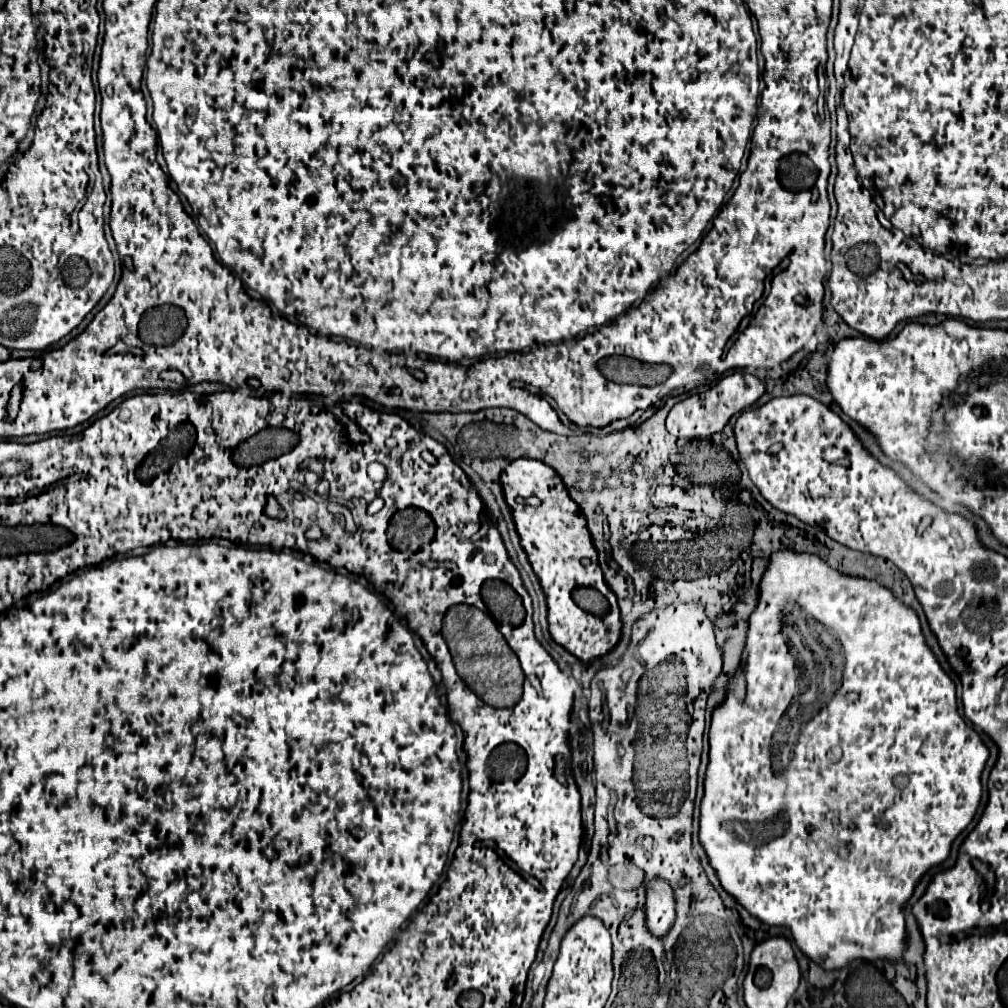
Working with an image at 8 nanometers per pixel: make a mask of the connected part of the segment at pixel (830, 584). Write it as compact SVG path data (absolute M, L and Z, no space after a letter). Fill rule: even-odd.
M792 549L776 551L770 555L768 567L758 585L758 605L748 619L746 645L744 645L740 663L742 663L740 675L744 677L744 683L736 683L736 679L732 677L728 681L726 699L720 705L716 705L712 711L710 763L708 763L706 777L704 777L704 797L700 803L700 831L698 831L698 841L700 841L702 849L706 851L708 863L714 867L722 889L728 895L732 895L738 905L742 905L752 917L760 919L762 923L766 923L770 927L788 927L798 949L808 959L812 959L816 965L820 965L824 971L844 969L854 959L862 959L862 961L886 959L890 963L900 963L904 959L904 951L908 949L904 907L906 907L908 899L912 897L918 881L932 867L936 867L948 859L954 839L974 819L976 809L980 805L980 797L982 797L980 777L982 777L984 765L990 757L990 751L984 745L982 737L972 727L968 727L966 721L958 713L954 681L946 675L946 671L940 667L936 655L928 647L928 643L922 635L922 627L920 627L916 611L912 607L904 605L900 599L896 599L890 589L880 585L880 581L854 577L854 575L836 571L830 565L826 565L818 555L796 553ZM788 603L798 603L804 611L812 611L814 619L818 619L822 625L826 625L840 637L840 643L844 645L846 665L844 665L842 687L838 689L838 693L816 717L812 717L806 723L806 727L798 735L798 745L794 745L794 749L788 751L786 761L780 761L782 755L778 755L774 751L772 735L780 723L780 717L784 715L784 711L788 709L788 705L796 693L796 679L798 679L794 673L794 659L788 651L786 639L782 637L780 615L782 615L782 607L786 607ZM882 811L890 811L890 819L882 819ZM830 823L834 823L834 835L826 835L826 831L822 831L822 835L810 835L810 831L808 831L810 825L812 827L830 827ZM844 845L854 847L854 859L842 859L838 855L838 849Z

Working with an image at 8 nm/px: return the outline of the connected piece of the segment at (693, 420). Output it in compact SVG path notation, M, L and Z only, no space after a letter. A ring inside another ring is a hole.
M732 373L726 375L718 385L696 393L692 397L686 397L684 401L678 401L666 419L666 429L674 437L686 437L686 439L704 439L710 437L716 431L722 431L724 425L730 421L732 415L740 413L742 409L754 405L764 393L764 385L758 377L750 373Z

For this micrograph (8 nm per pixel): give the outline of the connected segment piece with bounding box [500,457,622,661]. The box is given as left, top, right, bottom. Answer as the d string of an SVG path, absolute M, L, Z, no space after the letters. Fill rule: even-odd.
M514 459L500 475L504 499L512 509L520 545L528 555L534 573L540 579L548 603L548 629L552 639L582 661L606 655L620 639L620 609L614 593L606 587L598 565L598 553L586 527L586 517L570 499L556 471L536 459ZM576 587L594 587L610 603L608 617L596 617L582 611L570 597Z

